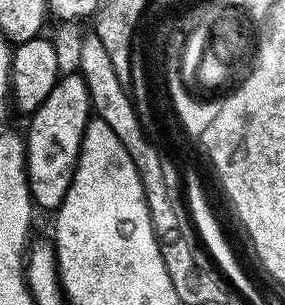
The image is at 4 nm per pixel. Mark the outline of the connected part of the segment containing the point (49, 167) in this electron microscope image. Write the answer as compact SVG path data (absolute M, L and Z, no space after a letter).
M62 73L57 79L55 88L47 95L47 100L34 110L29 122L29 134L25 140L25 171L29 174L29 191L33 197L34 207L41 206L49 212L56 212L71 188L73 173L79 160L81 141L85 125L91 117L87 84L80 73Z

